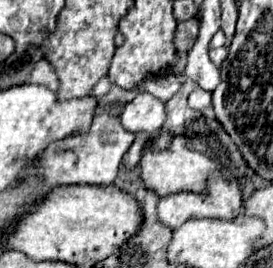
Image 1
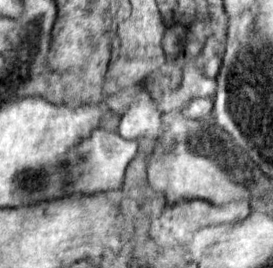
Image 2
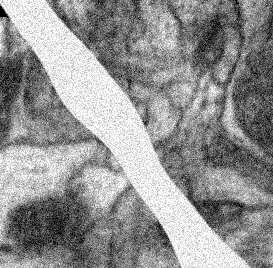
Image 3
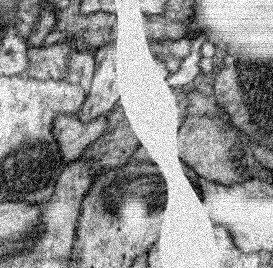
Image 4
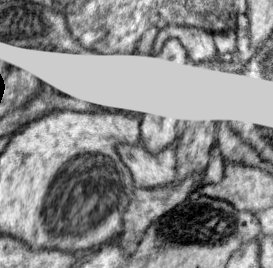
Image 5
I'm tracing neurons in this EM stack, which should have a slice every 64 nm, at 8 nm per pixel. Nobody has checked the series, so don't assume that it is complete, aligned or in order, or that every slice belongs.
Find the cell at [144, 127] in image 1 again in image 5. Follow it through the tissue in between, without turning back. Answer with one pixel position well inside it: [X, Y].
[162, 124]

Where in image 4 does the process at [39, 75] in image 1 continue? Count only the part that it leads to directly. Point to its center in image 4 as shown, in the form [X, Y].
[46, 63]

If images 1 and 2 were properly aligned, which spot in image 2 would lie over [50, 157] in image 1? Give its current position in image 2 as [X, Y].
[50, 172]

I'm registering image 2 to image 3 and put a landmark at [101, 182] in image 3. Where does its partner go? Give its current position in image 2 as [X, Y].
[111, 148]

